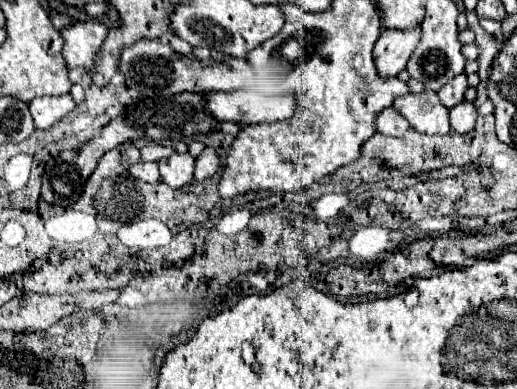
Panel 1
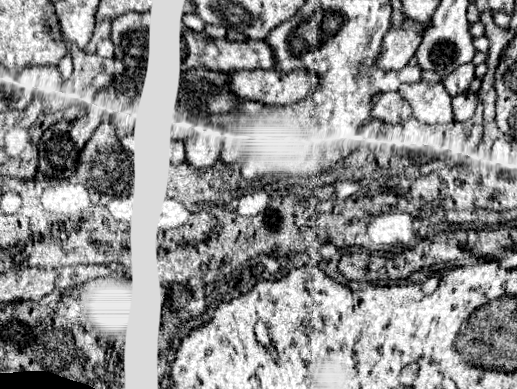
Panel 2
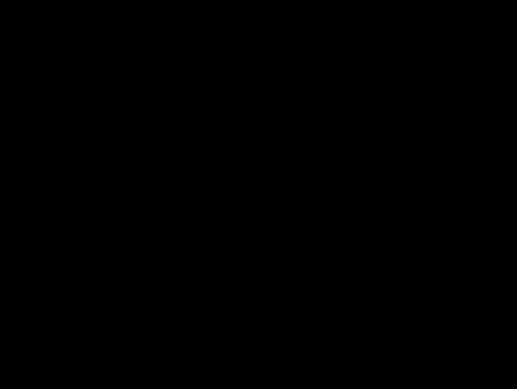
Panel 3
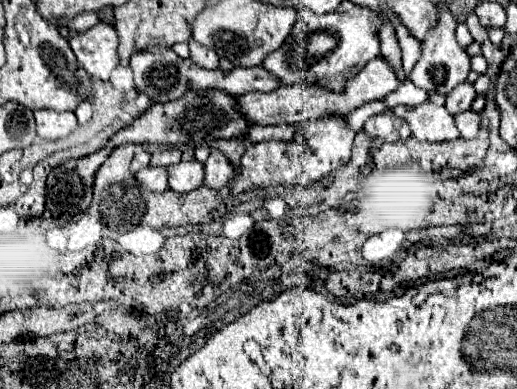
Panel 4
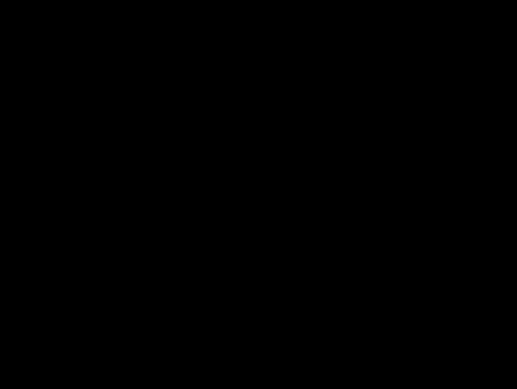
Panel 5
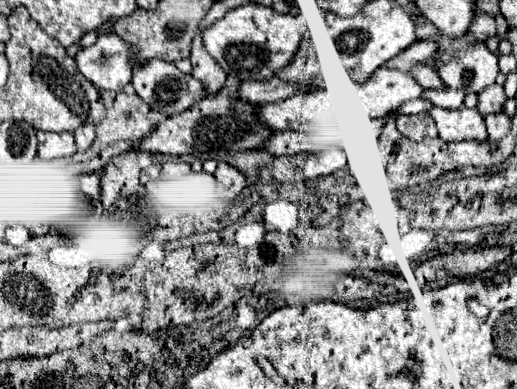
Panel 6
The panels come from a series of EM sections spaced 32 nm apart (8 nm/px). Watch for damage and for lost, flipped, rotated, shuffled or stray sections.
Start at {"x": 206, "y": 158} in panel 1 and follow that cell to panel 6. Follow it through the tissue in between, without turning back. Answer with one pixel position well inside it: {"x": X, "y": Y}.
{"x": 231, "y": 181}

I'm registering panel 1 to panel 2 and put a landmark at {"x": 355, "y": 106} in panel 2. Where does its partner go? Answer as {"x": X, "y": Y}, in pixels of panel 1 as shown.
{"x": 350, "y": 123}

